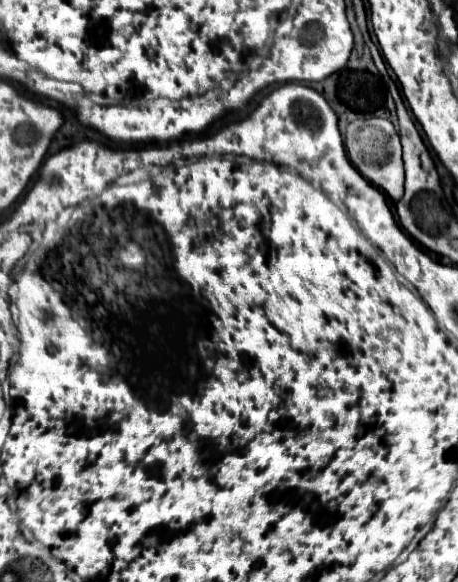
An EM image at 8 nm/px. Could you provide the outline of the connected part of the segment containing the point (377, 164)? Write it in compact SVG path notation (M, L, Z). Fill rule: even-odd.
M369 118L369 120L355 120L347 126L345 134L345 146L351 164L359 170L363 178L367 178L377 188L383 188L393 200L403 198L403 182L405 182L405 170L403 170L403 152L401 142L395 126L387 118Z

